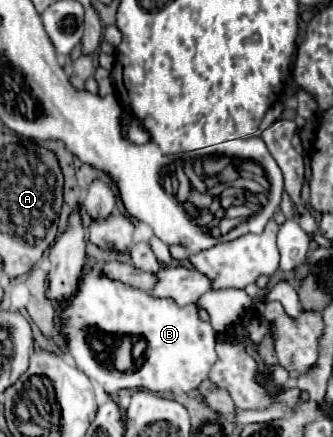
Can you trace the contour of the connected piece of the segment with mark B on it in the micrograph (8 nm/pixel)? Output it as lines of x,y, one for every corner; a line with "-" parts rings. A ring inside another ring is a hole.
96,270
82,276
80,288
62,308
62,336
66,338
76,368
100,384
110,396
116,396
122,388
146,388
160,394
180,388
188,394
208,378
216,362
216,332
210,322
198,318
194,304
180,308
172,300
156,300
144,290
108,280
-
92,334
102,334
104,340
90,338
-
132,336
146,340
144,362
134,370

